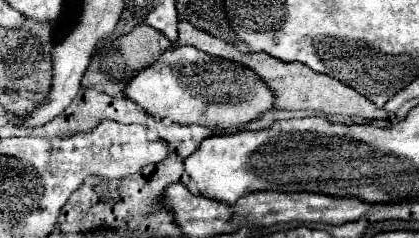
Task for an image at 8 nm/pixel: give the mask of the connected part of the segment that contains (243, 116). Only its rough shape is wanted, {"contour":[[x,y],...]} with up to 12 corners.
{"contour":[[169,48],[125,86],[153,118],[235,132],[273,108],[249,68]]}

